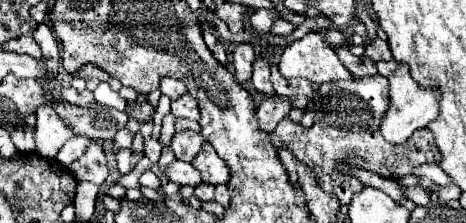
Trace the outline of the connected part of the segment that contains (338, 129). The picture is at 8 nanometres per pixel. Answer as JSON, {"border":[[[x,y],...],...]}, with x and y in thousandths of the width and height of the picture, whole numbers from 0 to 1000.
{"border":[[[796,336],[796,345],[779,345],[779,354],[749,354],[749,363],[723,363],[723,372],[697,372],[685,390],[685,426],[689,453],[676,471],[676,552],[659,578],[646,552],[633,552],[624,534],[607,534],[594,578],[582,596],[582,632],[594,659],[599,623],[629,677],[629,695],[667,740],[685,794],[685,821],[706,857],[719,865],[719,883],[727,892],[727,910],[749,910],[753,874],[779,848],[779,821],[762,794],[749,785],[740,767],[732,767],[732,731],[745,749],[762,749],[762,758],[783,758],[783,767],[800,767],[826,803],[861,803],[878,776],[886,776],[886,758],[895,758],[908,731],[942,731],[946,695],[938,686],[938,659],[929,650],[929,605],[921,596],[921,578],[895,578],[895,596],[886,596],[886,614],[878,614],[878,632],[869,632],[865,650],[843,650],[835,632],[826,632],[818,614],[813,561],[818,534],[826,525],[826,498],[835,489],[835,372],[826,345],[818,336]]]}

